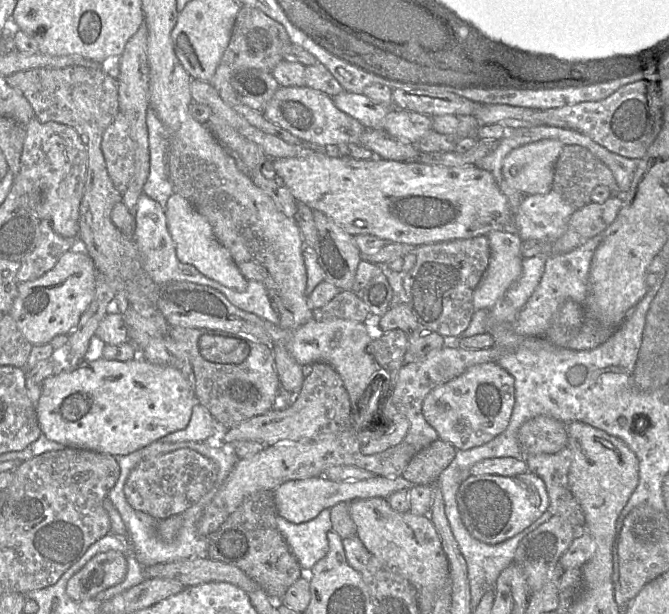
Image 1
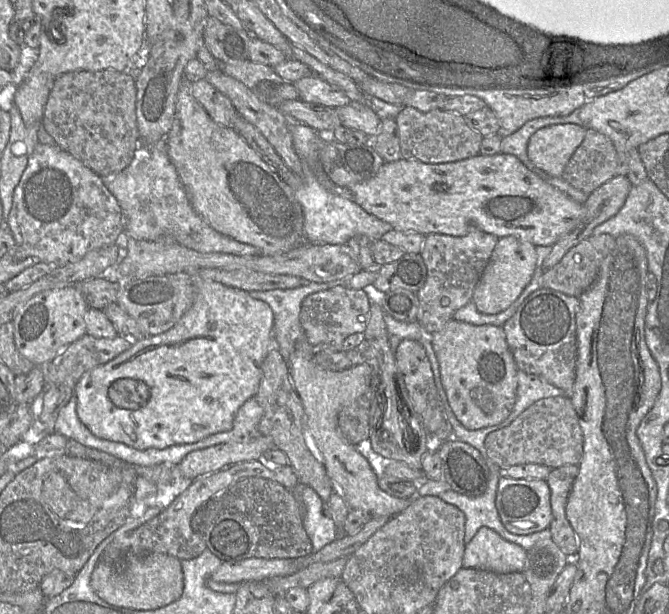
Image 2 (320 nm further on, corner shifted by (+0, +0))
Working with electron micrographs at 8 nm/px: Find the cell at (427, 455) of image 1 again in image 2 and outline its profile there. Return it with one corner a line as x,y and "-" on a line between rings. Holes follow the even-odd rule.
450,438
440,443
436,452
441,458
443,480
451,490
468,497
478,497
485,492
489,480
489,470
478,450
467,443

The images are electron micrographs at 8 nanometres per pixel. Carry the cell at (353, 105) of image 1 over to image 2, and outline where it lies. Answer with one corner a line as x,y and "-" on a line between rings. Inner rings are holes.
312,75
297,80
294,85
298,91
299,99
307,103
337,108
351,102
343,90

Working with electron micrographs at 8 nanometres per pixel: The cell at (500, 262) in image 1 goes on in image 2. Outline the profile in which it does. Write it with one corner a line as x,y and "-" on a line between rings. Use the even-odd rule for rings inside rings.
516,236
498,239
492,255
476,285
472,302
483,314
498,314
508,308
521,294
537,267
536,246

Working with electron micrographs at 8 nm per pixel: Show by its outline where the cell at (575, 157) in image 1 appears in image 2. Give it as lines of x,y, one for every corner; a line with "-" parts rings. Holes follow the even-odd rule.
586,130
582,143
569,159
561,177
589,195
615,176
616,161
612,142
603,134

